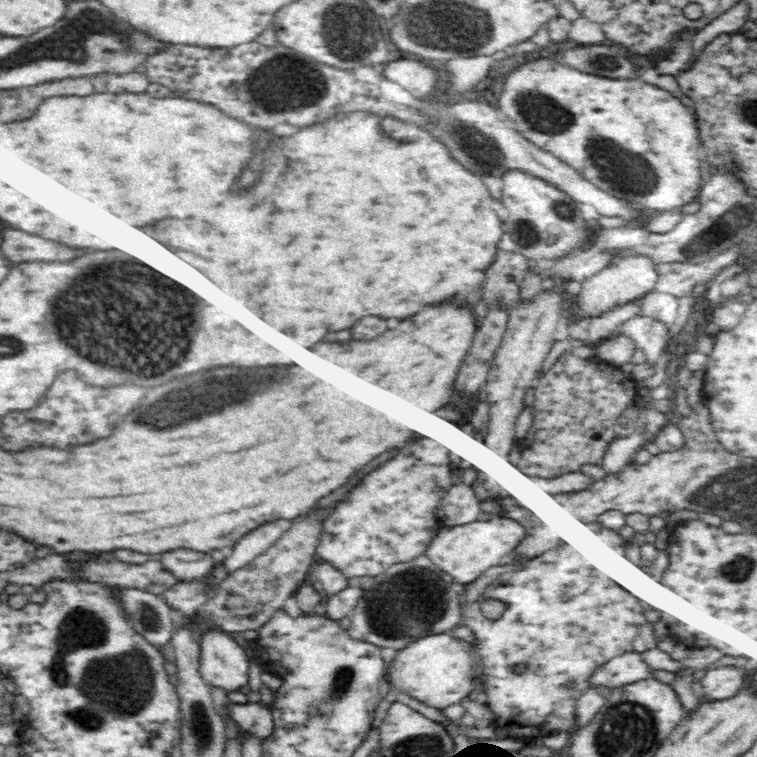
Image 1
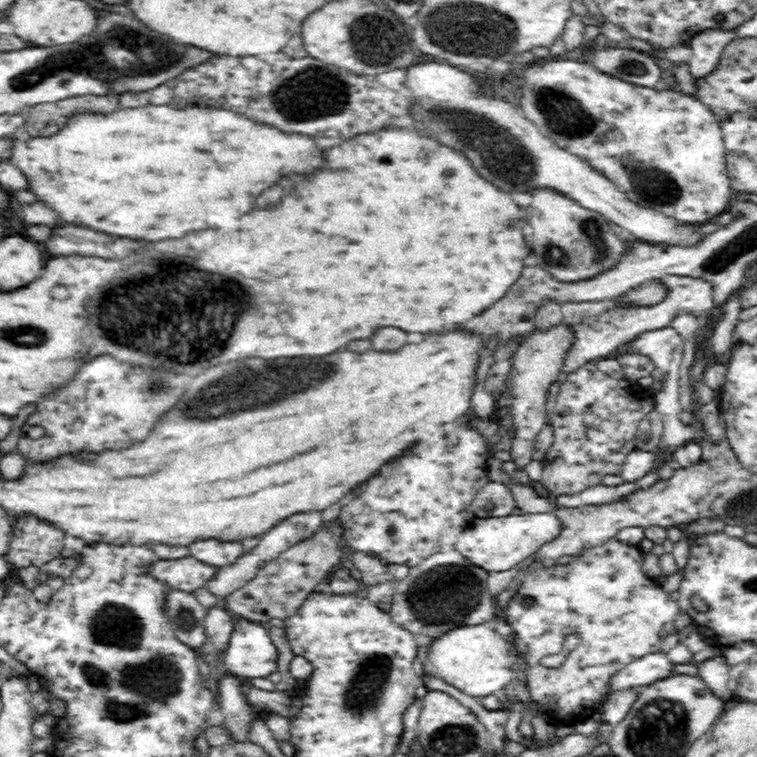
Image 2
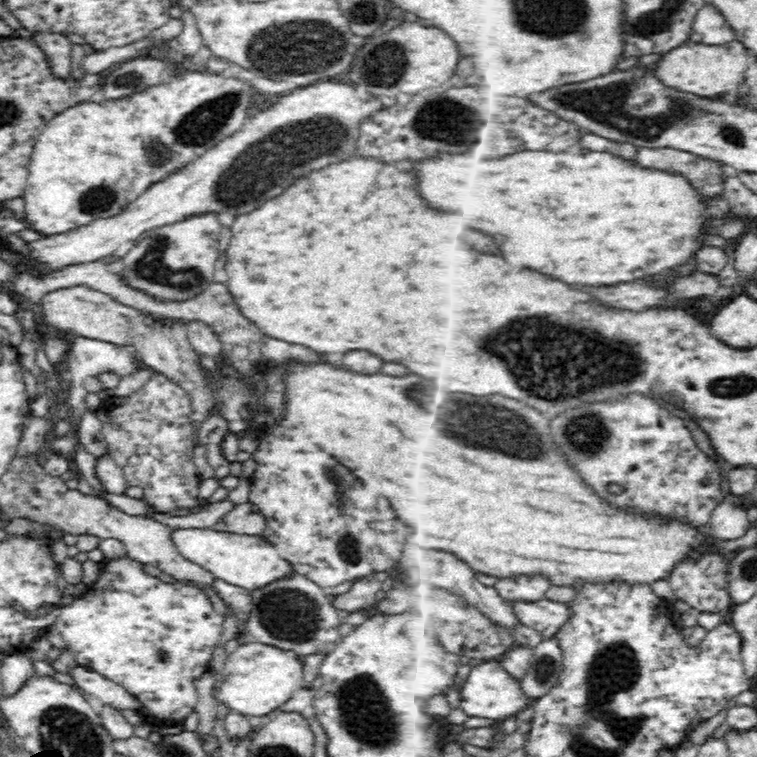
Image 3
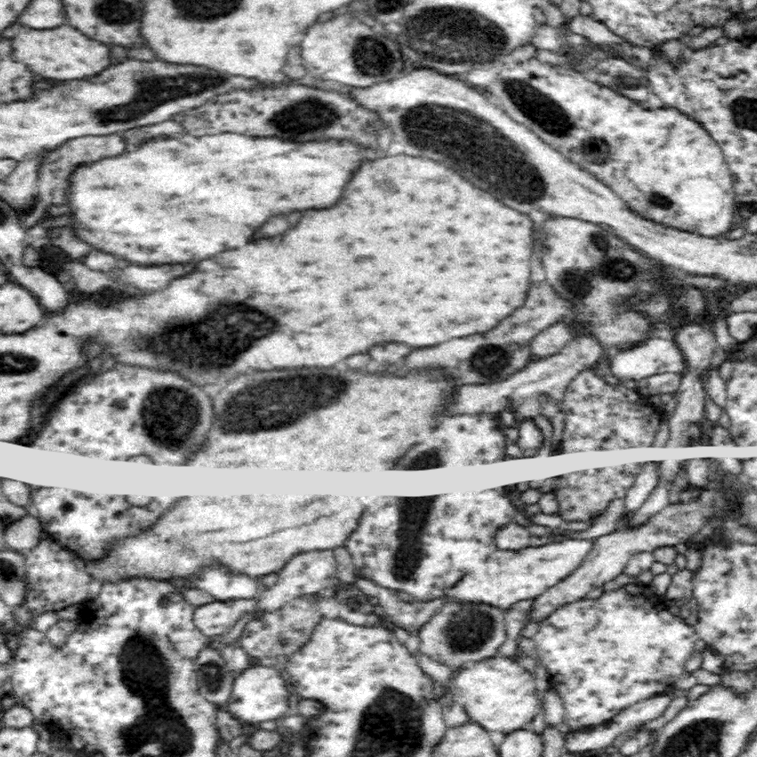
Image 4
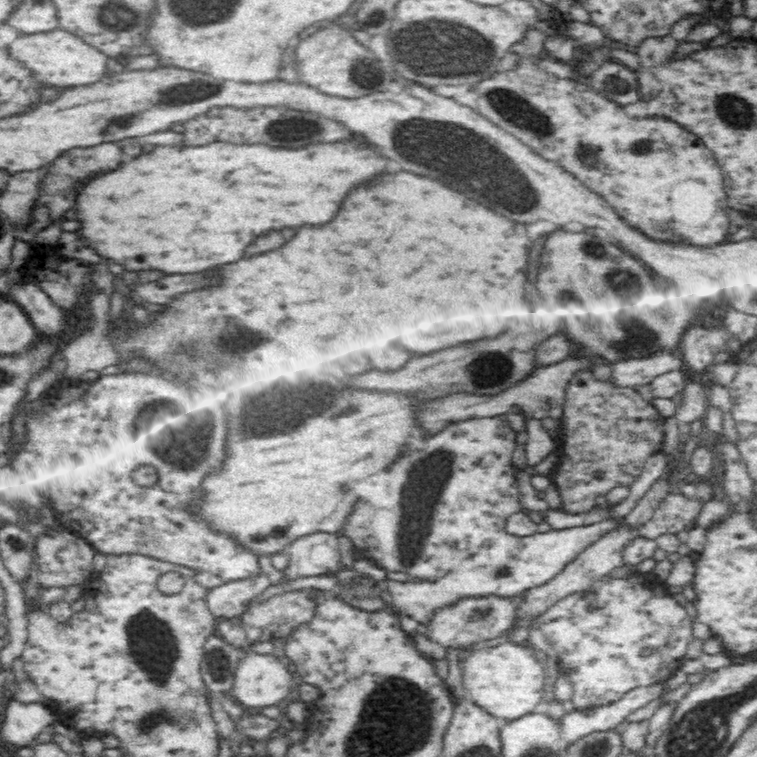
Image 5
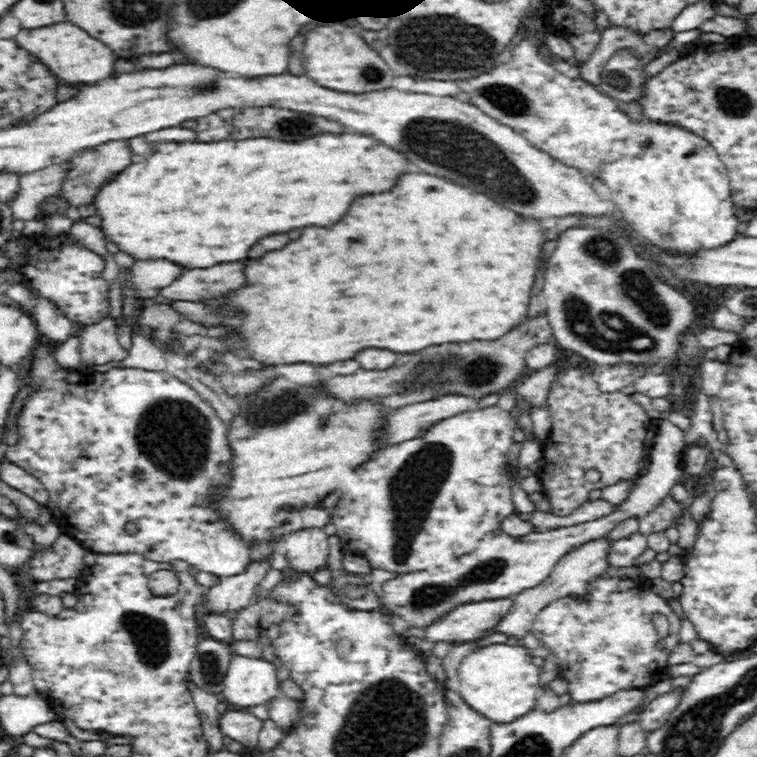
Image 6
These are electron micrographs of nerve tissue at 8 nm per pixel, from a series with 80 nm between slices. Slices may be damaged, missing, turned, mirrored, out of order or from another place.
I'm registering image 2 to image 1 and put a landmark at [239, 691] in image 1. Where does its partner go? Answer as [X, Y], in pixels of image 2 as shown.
[275, 682]

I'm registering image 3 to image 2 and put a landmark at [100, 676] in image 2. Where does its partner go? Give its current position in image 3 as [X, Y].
[628, 726]

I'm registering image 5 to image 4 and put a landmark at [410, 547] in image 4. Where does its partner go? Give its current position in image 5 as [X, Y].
[416, 534]

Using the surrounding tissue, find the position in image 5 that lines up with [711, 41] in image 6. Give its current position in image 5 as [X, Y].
[705, 43]

